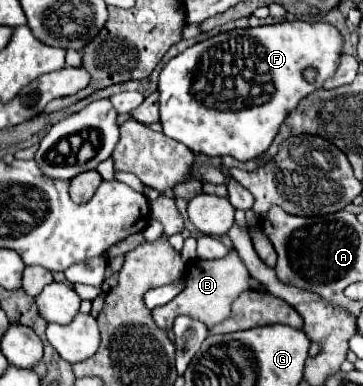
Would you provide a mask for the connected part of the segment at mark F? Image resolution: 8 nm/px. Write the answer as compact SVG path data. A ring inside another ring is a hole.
M285 21L285 23L279 23L279 25L263 25L263 27L253 27L253 29L235 29L235 31L227 31L227 33L219 33L215 37L209 37L201 43L195 43L193 47L185 49L183 53L179 53L177 57L173 57L161 71L159 75L159 85L157 85L157 91L159 91L159 105L161 105L161 125L163 125L163 133L183 145L187 145L191 151L195 153L203 153L207 157L223 157L223 155L231 155L239 161L247 161L247 159L255 159L259 157L261 153L265 153L271 145L271 141L275 139L277 131L279 131L279 125L285 121L285 117L297 107L297 103L307 97L309 93L313 93L315 89L319 89L323 85L323 81L327 77L331 77L335 73L335 69L339 67L339 57L341 57L341 49L343 49L343 37L341 33L329 25L329 23L305 23L305 21ZM233 53L247 53L247 55L239 55L235 61L231 59ZM307 67L315 67L317 71L317 77L315 81L307 81L303 77L303 71Z

